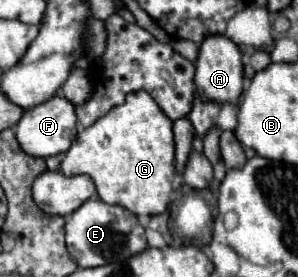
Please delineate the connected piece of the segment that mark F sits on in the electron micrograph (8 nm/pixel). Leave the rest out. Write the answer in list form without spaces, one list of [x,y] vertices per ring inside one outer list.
[[[54,96],[48,102],[42,102],[26,110],[20,122],[16,124],[16,140],[20,142],[20,148],[26,154],[40,156],[40,158],[66,152],[72,146],[74,138],[76,138],[76,112],[74,112],[74,106],[62,96]]]

